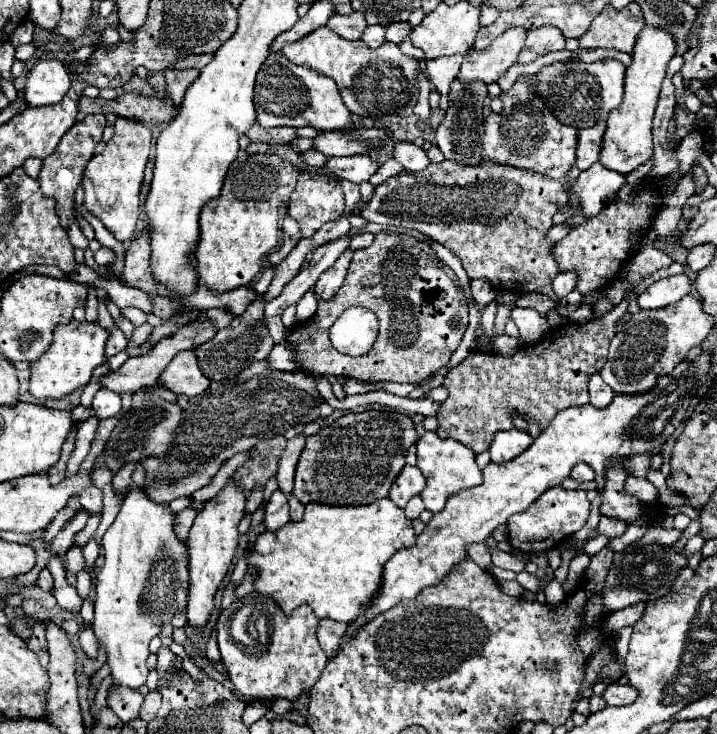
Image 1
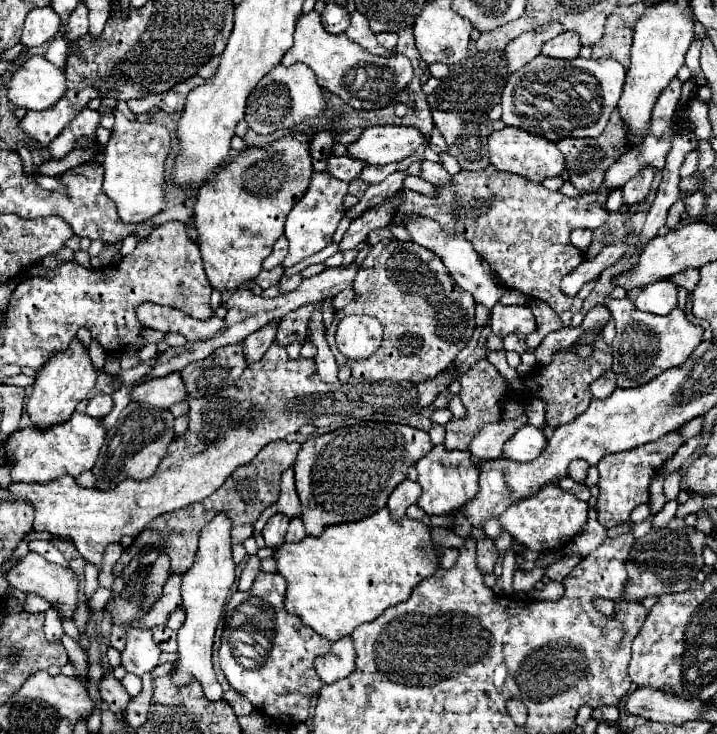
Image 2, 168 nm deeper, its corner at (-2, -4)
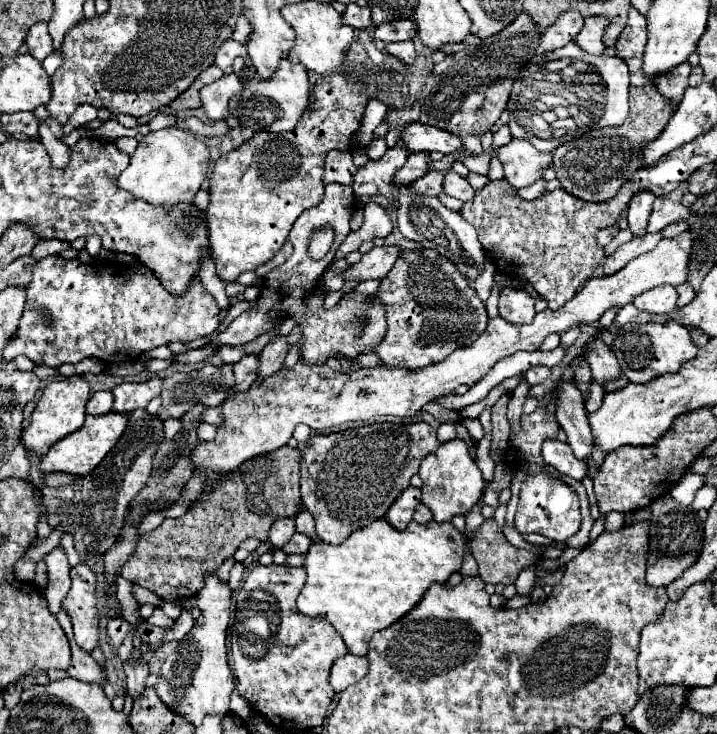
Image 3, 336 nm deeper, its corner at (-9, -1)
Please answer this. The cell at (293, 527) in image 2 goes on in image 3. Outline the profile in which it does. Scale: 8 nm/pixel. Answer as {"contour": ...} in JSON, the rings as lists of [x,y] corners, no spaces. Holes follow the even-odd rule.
{"contour":[[[294,533],[292,539],[282,547],[284,553],[306,553],[308,547],[310,547],[312,539],[308,539],[308,535],[300,535],[300,533]]]}

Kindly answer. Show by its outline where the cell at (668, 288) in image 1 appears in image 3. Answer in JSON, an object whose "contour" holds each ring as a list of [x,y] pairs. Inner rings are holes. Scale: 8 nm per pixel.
{"contour":[[[672,285],[654,287],[634,299],[634,305],[646,313],[672,313],[678,309],[678,293]]]}

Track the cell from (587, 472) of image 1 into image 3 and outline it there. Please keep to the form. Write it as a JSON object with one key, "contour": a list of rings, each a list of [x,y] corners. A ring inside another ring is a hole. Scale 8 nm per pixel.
{"contour":[[[562,383],[558,391],[556,419],[568,435],[568,443],[580,461],[588,461],[592,455],[592,433],[588,425],[588,411],[584,407],[582,393],[576,391],[574,383]]]}

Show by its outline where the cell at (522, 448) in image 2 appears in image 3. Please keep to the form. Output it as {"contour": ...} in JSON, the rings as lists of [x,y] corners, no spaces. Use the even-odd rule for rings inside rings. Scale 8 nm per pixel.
{"contour":[[[558,439],[542,443],[542,459],[544,459],[544,463],[556,467],[562,475],[568,475],[576,481],[580,481],[588,471],[588,465],[580,463],[572,455],[572,449],[568,447],[568,443],[562,443]]]}

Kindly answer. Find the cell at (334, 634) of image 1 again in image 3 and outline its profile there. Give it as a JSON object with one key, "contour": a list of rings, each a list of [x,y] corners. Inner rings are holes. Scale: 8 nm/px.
{"contour":[[[346,653],[344,657],[336,659],[332,663],[330,671],[330,685],[336,693],[344,691],[348,685],[360,681],[368,673],[368,659],[366,657],[356,657],[352,653]]]}

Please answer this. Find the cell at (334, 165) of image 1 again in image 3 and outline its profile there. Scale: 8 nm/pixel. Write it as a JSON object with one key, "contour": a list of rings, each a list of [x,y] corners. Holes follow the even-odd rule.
{"contour":[[[412,153],[408,157],[408,161],[404,163],[404,167],[400,167],[392,179],[392,185],[396,189],[400,189],[404,183],[410,183],[410,181],[416,181],[420,179],[422,175],[426,175],[426,165],[428,165],[430,157],[428,153]]]}

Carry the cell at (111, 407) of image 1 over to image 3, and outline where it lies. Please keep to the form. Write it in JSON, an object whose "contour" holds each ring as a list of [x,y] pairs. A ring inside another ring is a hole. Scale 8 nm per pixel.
{"contour":[[[108,391],[94,393],[86,405],[86,413],[90,413],[90,415],[104,415],[110,411],[112,411],[112,393],[108,393]]]}

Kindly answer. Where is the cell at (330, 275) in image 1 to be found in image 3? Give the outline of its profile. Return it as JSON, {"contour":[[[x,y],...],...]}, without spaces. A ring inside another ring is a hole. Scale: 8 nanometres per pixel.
{"contour":[[[288,335],[274,337],[274,341],[270,341],[260,353],[258,375],[268,377],[268,375],[276,373],[282,367],[284,359],[286,359],[286,353],[288,353]]]}

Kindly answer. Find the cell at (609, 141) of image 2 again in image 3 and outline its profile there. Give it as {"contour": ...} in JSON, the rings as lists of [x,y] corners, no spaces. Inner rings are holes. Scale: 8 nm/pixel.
{"contour":[[[634,57],[626,61],[630,67],[630,115],[620,127],[604,127],[588,131],[574,141],[560,145],[554,151],[554,169],[556,177],[562,183],[562,189],[570,195],[600,203],[616,195],[620,185],[634,175],[642,165],[642,147],[656,139],[672,115],[672,107],[656,91],[656,87],[642,75],[642,59]]]}

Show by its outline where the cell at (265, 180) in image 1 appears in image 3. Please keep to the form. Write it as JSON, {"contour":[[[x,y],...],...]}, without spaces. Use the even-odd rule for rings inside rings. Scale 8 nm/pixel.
{"contour":[[[324,75],[316,81],[312,91],[314,103],[306,109],[296,129],[286,133],[258,133],[248,139],[238,149],[222,155],[210,177],[210,205],[206,209],[206,225],[212,257],[216,261],[216,275],[224,281],[236,281],[244,271],[254,271],[256,267],[270,261],[288,239],[288,233],[298,219],[298,215],[324,197],[324,159],[330,149],[348,149],[352,135],[360,127],[368,97],[364,93],[362,81],[350,75]]]}

